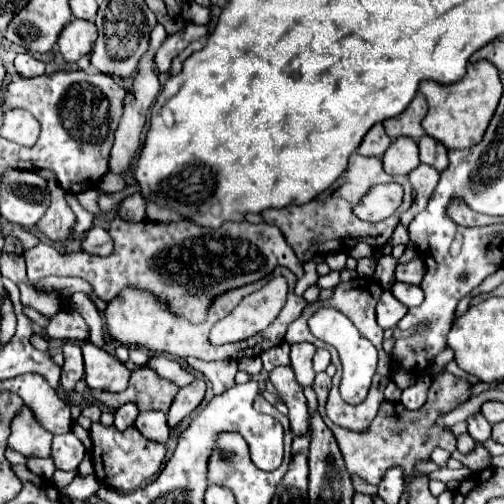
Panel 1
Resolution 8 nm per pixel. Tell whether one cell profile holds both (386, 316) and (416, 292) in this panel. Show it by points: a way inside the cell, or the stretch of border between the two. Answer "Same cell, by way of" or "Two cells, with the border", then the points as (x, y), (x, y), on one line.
Two cells, with the border (390, 291), (391, 294), (393, 294), (393, 296), (395, 296), (395, 298), (399, 300), (399, 302), (402, 302), (405, 306), (408, 306), (408, 308)

